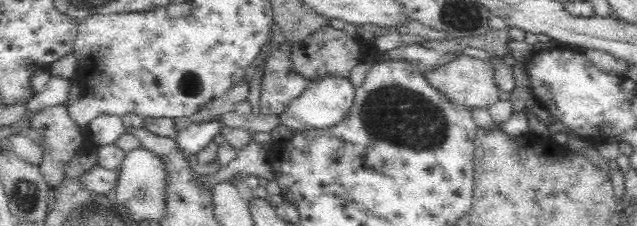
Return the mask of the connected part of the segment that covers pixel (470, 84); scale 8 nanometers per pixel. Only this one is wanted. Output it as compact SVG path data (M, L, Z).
M458 53L457 57L450 59L448 63L436 67L431 71L425 70L425 80L434 88L443 93L452 103L462 104L467 109L486 108L499 98L499 89L494 82L494 73L482 59L475 59Z

